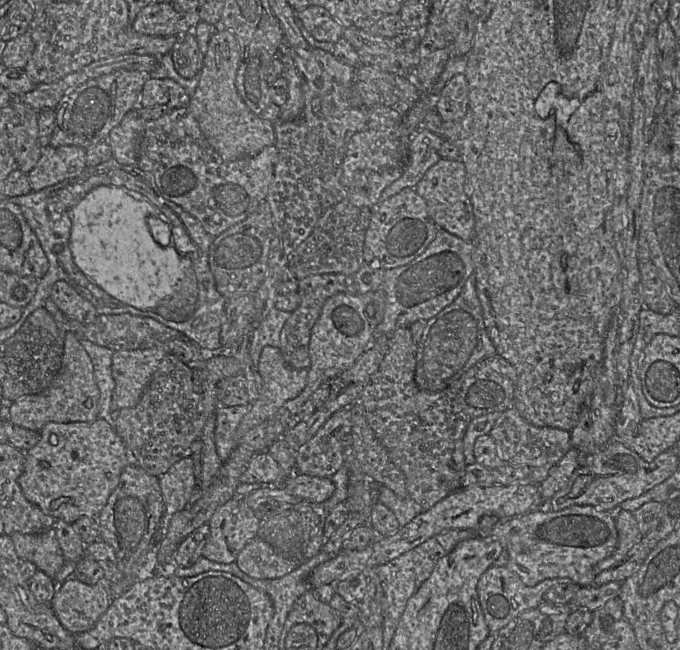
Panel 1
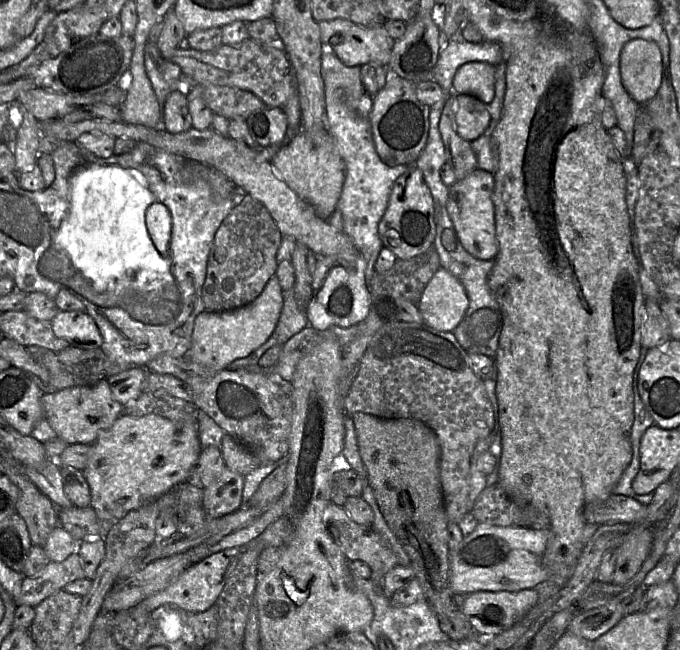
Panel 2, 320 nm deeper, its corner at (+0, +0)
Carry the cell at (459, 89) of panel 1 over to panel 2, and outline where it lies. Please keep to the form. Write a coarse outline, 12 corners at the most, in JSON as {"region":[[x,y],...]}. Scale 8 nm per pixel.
{"region":[[456,95],[457,133],[471,142],[490,123],[488,104]]}

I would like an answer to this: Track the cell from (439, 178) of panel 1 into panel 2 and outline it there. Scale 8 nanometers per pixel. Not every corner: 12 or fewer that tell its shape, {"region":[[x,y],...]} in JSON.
{"region":[[476,168],[446,205],[463,247],[498,253],[492,173]]}

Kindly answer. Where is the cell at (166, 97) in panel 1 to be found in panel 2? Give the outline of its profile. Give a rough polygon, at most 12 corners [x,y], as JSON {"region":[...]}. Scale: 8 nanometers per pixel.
{"region":[[170,92],[162,128],[172,134],[193,128],[186,95]]}

